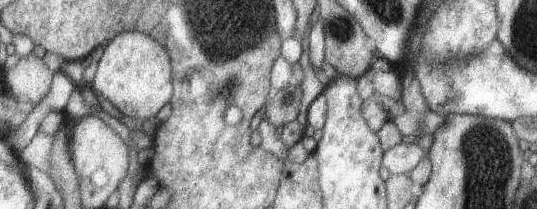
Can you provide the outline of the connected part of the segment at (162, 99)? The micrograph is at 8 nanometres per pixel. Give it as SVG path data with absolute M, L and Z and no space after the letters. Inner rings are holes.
M141 31L121 33L105 49L93 85L124 115L147 121L157 117L174 98L175 61L170 50L155 36Z

